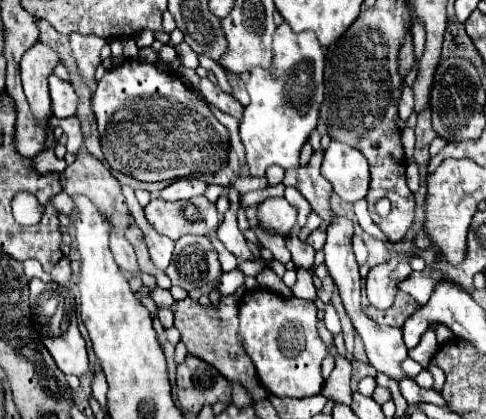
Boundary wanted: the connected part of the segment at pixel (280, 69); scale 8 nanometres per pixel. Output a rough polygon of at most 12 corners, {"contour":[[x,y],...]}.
{"contour":[[281,23],[239,131],[253,177],[299,167],[325,51]]}

